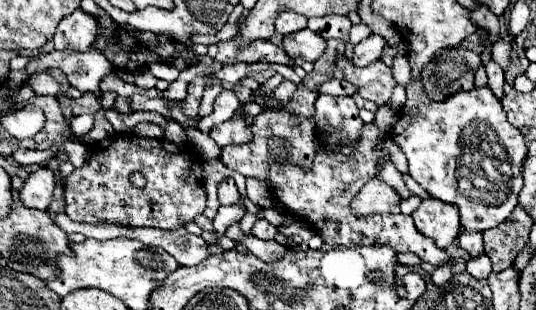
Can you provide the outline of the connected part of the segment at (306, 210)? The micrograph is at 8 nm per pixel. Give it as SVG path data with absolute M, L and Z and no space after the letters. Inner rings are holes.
M366 125L362 131L362 139L356 147L338 147L336 151L328 151L320 147L314 157L314 165L310 171L300 171L296 165L272 165L270 167L270 183L272 195L284 203L294 217L308 221L328 245L334 247L366 247L366 245L388 245L394 251L412 251L422 261L436 263L448 261L450 255L438 249L432 239L418 233L410 215L370 215L358 217L350 211L350 201L362 189L362 179L372 179L376 175L376 167L380 161L388 161L384 151L384 137L372 127Z

